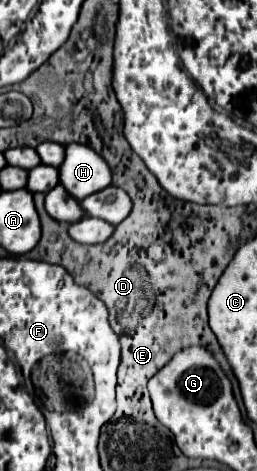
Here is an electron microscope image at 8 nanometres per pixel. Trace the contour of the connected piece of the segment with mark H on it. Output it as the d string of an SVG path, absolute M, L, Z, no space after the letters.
M68 144L66 160L60 166L60 184L76 200L110 186L112 172L106 160L84 144Z

